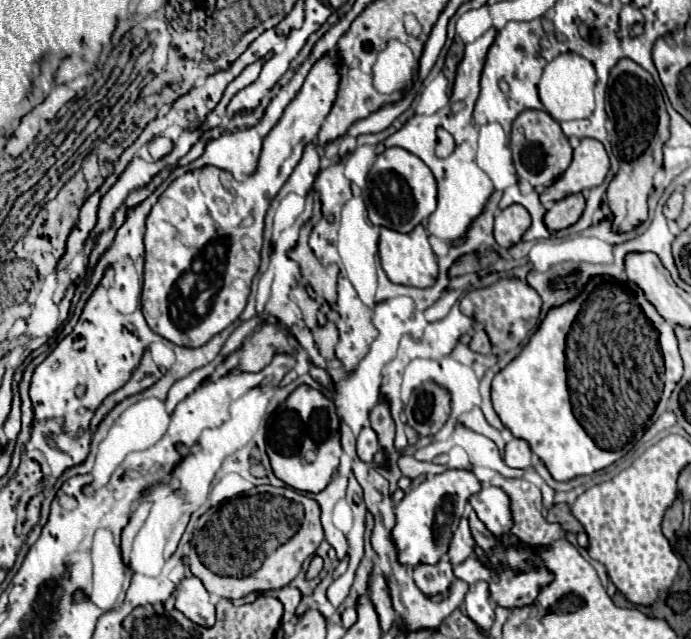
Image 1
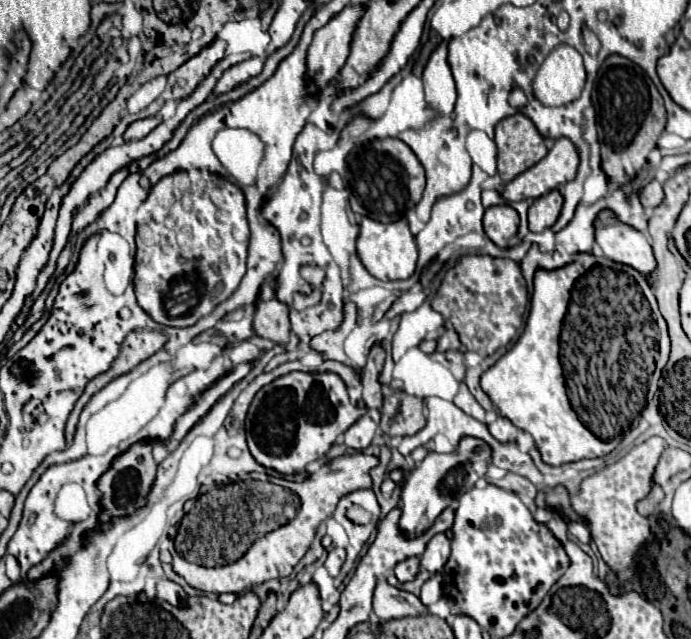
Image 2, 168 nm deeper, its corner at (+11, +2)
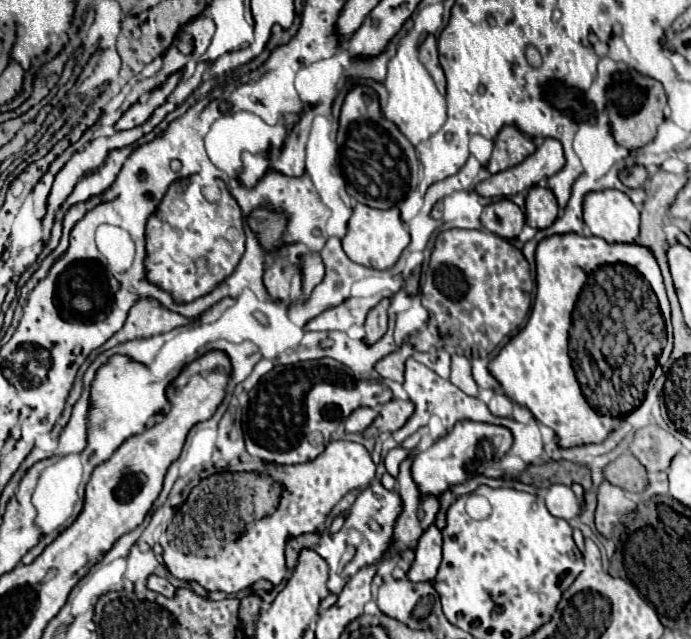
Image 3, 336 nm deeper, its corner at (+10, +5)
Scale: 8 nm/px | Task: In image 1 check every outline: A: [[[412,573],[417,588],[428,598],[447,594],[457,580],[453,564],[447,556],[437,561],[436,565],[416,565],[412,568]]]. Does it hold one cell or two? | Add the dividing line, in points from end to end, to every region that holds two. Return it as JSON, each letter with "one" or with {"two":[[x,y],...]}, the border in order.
{"A":"one"}

